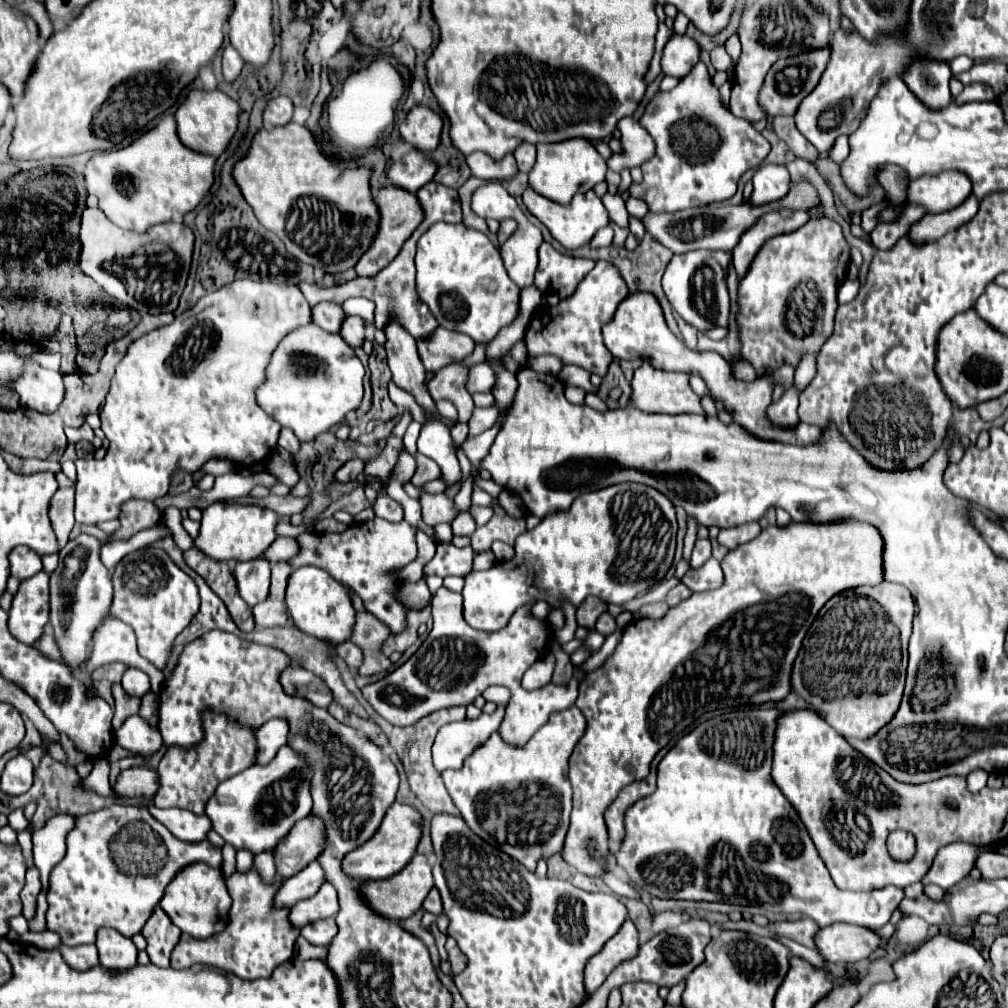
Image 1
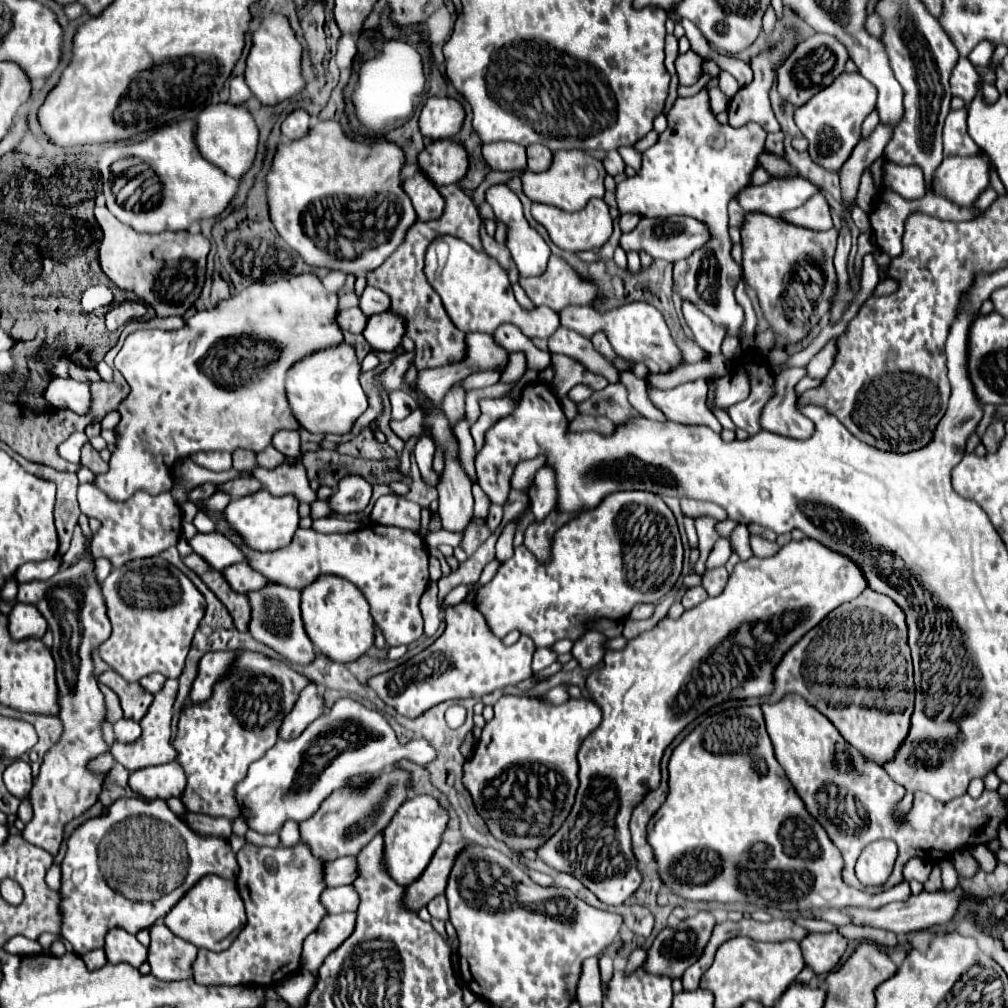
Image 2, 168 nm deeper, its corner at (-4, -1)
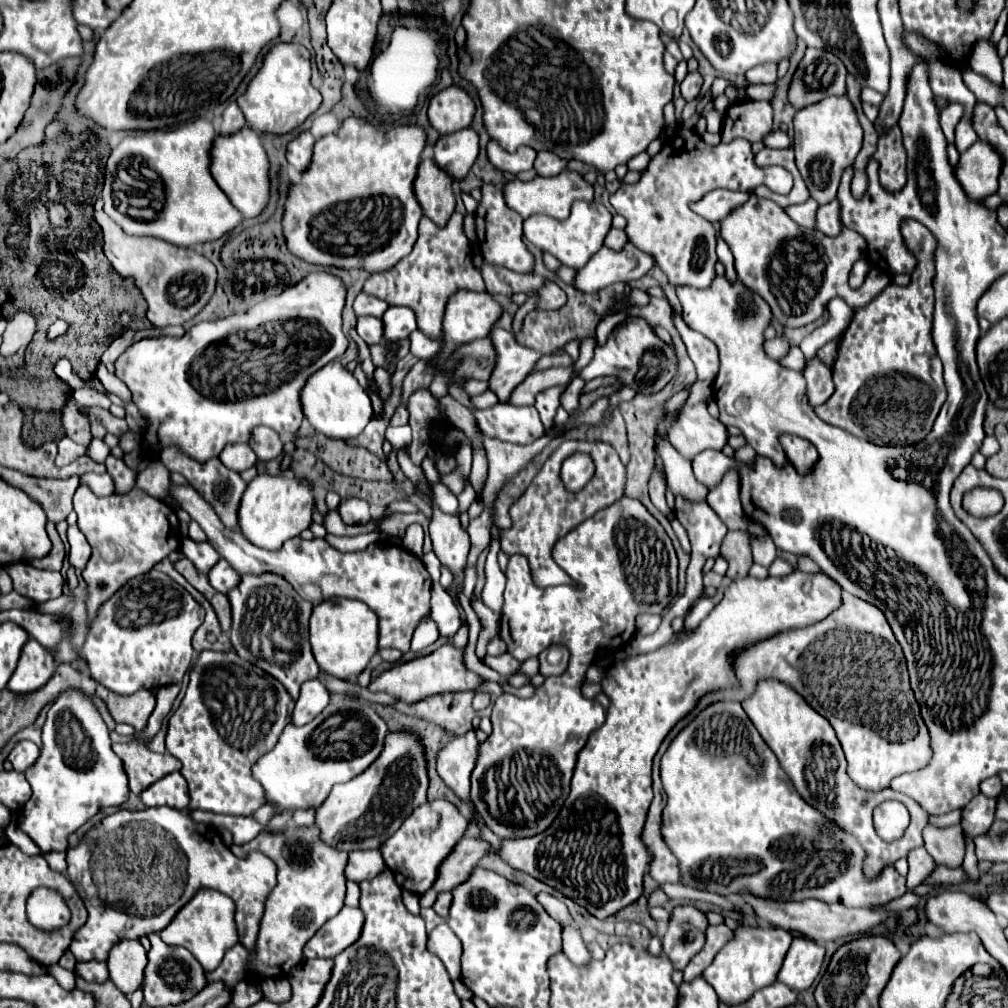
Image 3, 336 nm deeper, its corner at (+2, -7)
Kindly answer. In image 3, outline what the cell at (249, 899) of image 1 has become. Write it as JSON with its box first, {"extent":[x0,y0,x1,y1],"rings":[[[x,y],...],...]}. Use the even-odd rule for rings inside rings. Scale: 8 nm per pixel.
{"extent":[206,826,348,988],"rings":[[[316,826],[310,828],[288,828],[284,834],[258,834],[254,840],[242,846],[230,848],[238,858],[248,856],[252,850],[266,854],[278,868],[278,884],[272,888],[264,902],[264,916],[260,920],[260,932],[256,938],[256,956],[248,956],[242,944],[230,948],[222,964],[206,972],[206,982],[220,980],[234,988],[240,980],[250,974],[258,978],[288,978],[288,972],[302,960],[302,948],[314,932],[328,922],[344,906],[346,878],[344,866],[348,852],[326,846],[318,840]],[[248,960],[256,960],[256,968],[248,968]]]}

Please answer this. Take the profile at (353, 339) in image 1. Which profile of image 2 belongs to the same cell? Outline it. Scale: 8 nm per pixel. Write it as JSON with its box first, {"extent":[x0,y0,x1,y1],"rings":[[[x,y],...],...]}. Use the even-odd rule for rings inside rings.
{"extent":[364,310,406,352],"rings":[[[392,310],[370,316],[370,322],[364,330],[364,338],[376,352],[396,350],[404,338],[404,334],[406,334],[406,320]]]}

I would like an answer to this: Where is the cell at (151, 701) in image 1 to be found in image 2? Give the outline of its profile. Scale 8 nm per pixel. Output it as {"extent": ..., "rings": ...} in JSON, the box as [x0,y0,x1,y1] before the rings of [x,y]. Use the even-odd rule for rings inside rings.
{"extent":[110,678,178,772],"rings":[[[170,678],[166,680],[164,688],[154,694],[154,702],[148,708],[146,716],[140,720],[142,726],[142,734],[138,740],[134,740],[132,744],[122,744],[122,742],[114,742],[110,748],[110,754],[114,756],[116,762],[120,762],[126,770],[136,772],[148,766],[158,766],[158,764],[168,764],[172,760],[176,760],[176,750],[170,744],[170,724],[172,724],[172,706],[176,700],[176,692],[178,692],[178,680]]]}

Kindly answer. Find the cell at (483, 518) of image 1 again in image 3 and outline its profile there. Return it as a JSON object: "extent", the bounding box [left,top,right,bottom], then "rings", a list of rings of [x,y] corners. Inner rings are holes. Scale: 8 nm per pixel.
{"extent":[172,484,432,652],"rings":[[[172,484],[172,496],[180,502],[182,510],[186,510],[190,518],[202,526],[208,542],[224,560],[228,560],[228,564],[232,564],[238,574],[258,576],[260,572],[276,572],[312,604],[338,596],[362,600],[378,616],[378,646],[396,648],[400,652],[410,650],[410,638],[416,624],[430,612],[432,580],[422,561],[403,546],[394,542],[374,542],[360,552],[338,552],[324,538],[302,540],[296,536],[280,550],[266,552],[250,544],[242,532],[224,526],[220,516],[216,516],[216,510],[192,486]]]}

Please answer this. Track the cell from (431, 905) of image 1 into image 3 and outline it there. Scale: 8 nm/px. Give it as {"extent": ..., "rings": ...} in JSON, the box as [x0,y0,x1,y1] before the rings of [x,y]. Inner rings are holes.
{"extent":[434,892,452,918],"rings":[[[442,892],[438,898],[436,898],[436,902],[434,902],[434,912],[438,914],[438,916],[442,916],[442,918],[446,918],[448,916],[448,908],[450,908],[450,898],[452,894],[450,892]]]}

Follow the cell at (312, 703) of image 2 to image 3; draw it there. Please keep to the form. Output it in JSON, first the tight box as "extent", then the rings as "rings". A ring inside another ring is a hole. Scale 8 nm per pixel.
{"extent":[292,680,330,726],"rings":[[[318,680],[304,682],[292,712],[292,724],[298,724],[298,726],[308,724],[328,706],[328,700],[330,700],[330,694]]]}

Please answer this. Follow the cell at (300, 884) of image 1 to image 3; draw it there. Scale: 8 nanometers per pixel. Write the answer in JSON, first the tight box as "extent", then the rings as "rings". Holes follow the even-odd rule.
{"extent":[344,850,386,882],"rings":[[[354,850],[348,856],[344,876],[346,880],[362,882],[362,880],[370,880],[376,874],[380,874],[382,868],[386,868],[386,864],[382,860],[380,850]]]}

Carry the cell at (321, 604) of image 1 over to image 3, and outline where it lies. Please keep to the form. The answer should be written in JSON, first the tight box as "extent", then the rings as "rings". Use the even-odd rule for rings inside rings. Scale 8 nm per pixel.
{"extent":[310,600,378,678],"rings":[[[324,600],[324,604],[318,604],[312,608],[310,616],[310,644],[314,658],[318,666],[336,676],[336,678],[348,678],[350,674],[360,674],[370,658],[378,652],[378,618],[372,610],[366,608],[360,600]]]}

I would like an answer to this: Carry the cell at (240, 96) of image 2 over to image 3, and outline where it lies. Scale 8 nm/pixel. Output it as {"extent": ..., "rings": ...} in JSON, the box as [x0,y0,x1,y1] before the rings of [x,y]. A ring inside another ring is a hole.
{"extent":[220,102,244,134],"rings":[[[230,102],[228,108],[222,114],[222,128],[220,134],[234,134],[244,126],[244,114],[240,112],[240,106],[236,102]]]}

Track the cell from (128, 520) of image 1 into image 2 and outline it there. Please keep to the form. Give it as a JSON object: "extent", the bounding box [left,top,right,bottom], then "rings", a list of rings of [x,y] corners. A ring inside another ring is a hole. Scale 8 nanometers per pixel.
{"extent":[78,484,182,568],"rings":[[[80,484],[78,502],[80,502],[82,514],[100,520],[100,528],[92,538],[92,548],[90,548],[92,556],[110,560],[112,568],[120,568],[130,560],[158,556],[170,546],[176,546],[176,542],[180,540],[182,510],[170,492],[152,496],[144,490],[138,490],[126,502],[116,502],[116,500],[110,500],[94,484]]]}

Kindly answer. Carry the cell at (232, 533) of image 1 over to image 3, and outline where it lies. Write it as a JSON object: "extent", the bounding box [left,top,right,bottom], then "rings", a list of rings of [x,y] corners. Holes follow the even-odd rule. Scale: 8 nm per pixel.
{"extent":[238,474,314,550],"rings":[[[264,474],[256,476],[248,484],[238,508],[238,526],[254,546],[260,546],[264,550],[280,550],[286,540],[298,536],[302,530],[310,526],[312,510],[314,496],[306,482],[298,478]]]}

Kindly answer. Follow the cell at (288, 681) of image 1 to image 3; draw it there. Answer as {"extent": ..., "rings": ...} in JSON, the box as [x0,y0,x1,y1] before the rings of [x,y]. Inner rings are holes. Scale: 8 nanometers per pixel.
{"extent":[166,652,294,816],"rings":[[[202,652],[190,670],[190,684],[178,710],[168,720],[166,750],[182,762],[180,774],[188,782],[190,810],[208,810],[214,814],[252,816],[264,804],[264,790],[252,778],[250,766],[276,746],[282,728],[290,722],[294,700],[286,688],[256,666],[244,666],[234,652]]]}

